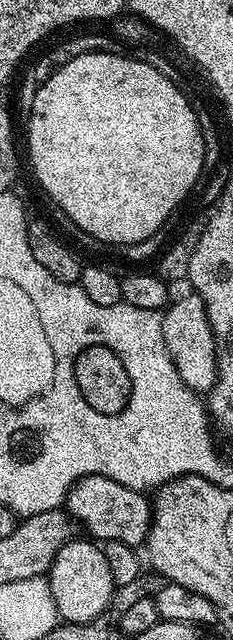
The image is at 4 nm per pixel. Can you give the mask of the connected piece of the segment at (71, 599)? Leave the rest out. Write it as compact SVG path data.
M76 538L61 546L61 550L57 550L57 558L53 558L53 566L45 577L45 583L51 587L60 621L68 624L91 622L97 618L97 614L109 606L117 587L113 574L109 574L102 547L91 538Z

